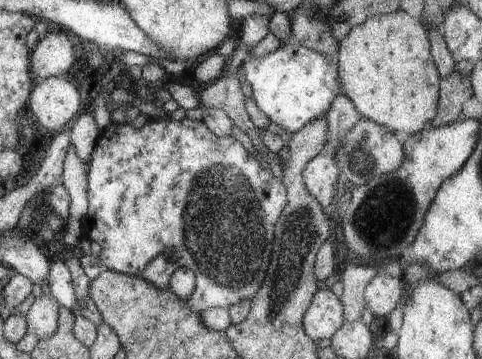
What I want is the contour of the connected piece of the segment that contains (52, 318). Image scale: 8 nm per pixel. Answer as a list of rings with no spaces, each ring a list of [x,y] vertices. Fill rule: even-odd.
[[[51,294],[34,301],[25,314],[28,333],[36,334],[38,338],[50,338],[58,328],[58,315],[61,305]]]

